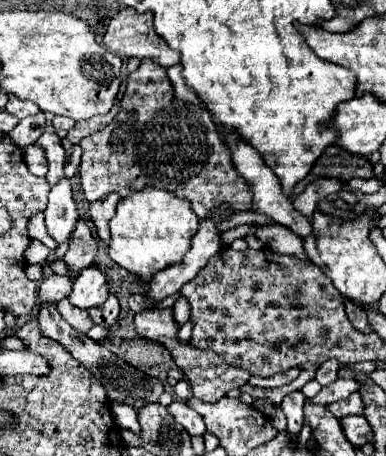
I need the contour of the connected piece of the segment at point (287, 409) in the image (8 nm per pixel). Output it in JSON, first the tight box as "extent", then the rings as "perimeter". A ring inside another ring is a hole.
{"extent":[280,392,306,440],"perimeter":[[[292,392],[292,394],[288,394],[288,396],[282,400],[282,404],[280,404],[282,412],[284,412],[286,418],[288,418],[288,428],[286,428],[286,432],[288,432],[288,438],[290,438],[290,440],[296,440],[296,436],[298,436],[300,430],[302,430],[302,424],[304,424],[304,416],[302,416],[304,400],[306,400],[306,398],[304,398],[302,392]]]}

